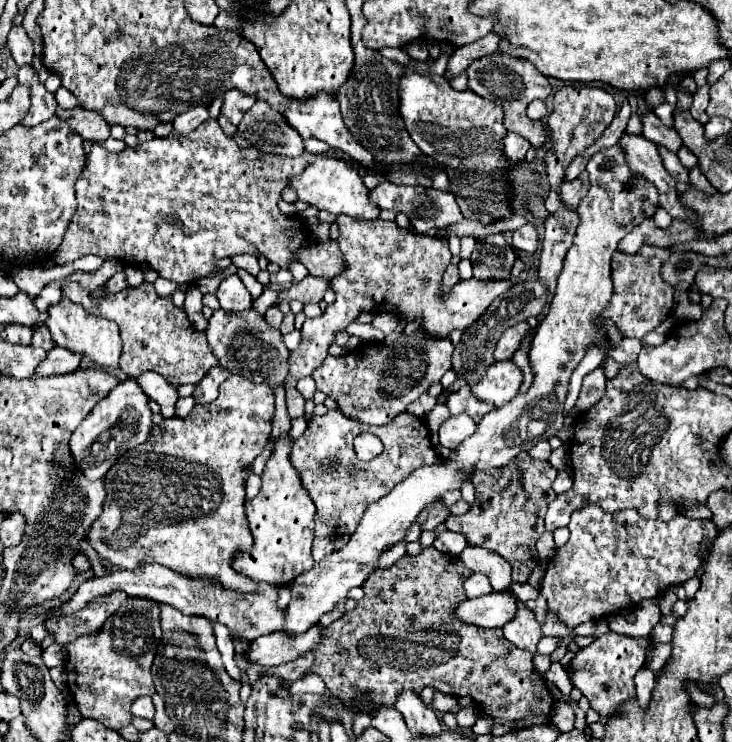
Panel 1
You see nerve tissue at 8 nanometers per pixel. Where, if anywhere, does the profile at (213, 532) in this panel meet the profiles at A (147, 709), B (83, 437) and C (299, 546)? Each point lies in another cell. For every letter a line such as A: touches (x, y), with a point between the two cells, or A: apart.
A: apart
B: touches (129, 449)
C: touches (244, 550)

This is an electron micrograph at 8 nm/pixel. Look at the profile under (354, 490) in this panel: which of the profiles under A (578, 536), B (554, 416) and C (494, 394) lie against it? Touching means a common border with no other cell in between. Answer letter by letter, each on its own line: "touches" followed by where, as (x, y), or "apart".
A: apart
B: touches (393, 488)
C: apart

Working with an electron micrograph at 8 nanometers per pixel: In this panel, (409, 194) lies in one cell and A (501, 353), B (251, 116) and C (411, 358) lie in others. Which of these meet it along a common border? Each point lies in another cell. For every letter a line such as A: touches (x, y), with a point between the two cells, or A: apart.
A: apart
B: apart
C: apart

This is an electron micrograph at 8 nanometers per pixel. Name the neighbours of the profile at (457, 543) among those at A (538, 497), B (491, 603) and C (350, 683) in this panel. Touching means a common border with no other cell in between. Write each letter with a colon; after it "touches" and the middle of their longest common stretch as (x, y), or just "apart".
A: touches (459, 533)
B: apart
C: touches (443, 553)

